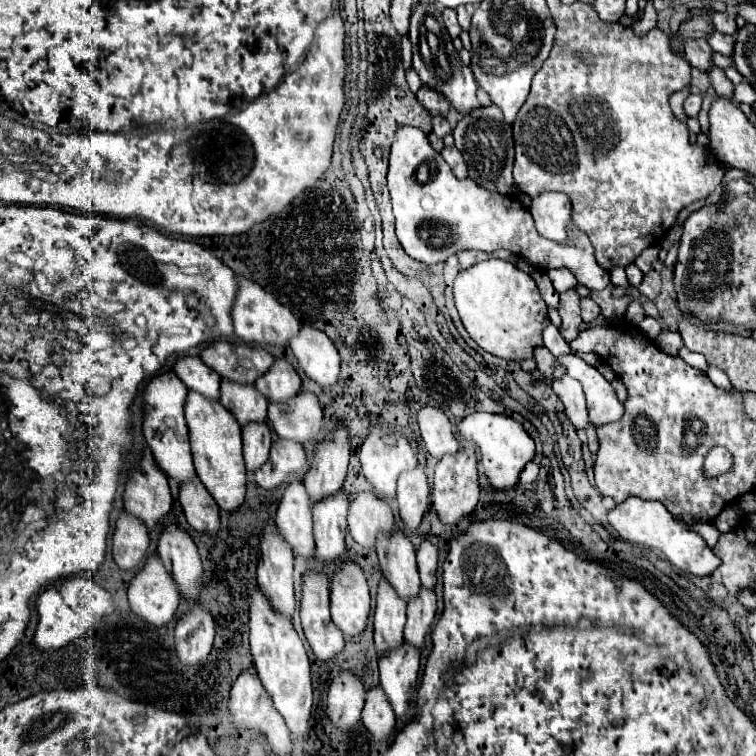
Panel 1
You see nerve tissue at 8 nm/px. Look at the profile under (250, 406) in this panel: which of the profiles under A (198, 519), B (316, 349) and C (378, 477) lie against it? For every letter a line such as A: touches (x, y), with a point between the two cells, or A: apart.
A: apart
B: apart
C: apart

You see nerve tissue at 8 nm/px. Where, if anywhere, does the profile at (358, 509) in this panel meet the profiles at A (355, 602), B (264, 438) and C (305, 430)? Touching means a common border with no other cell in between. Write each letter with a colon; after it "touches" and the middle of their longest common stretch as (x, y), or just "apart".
A: apart
B: apart
C: apart

